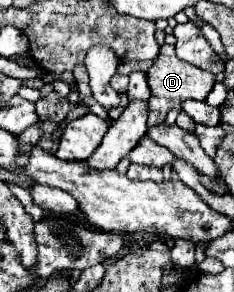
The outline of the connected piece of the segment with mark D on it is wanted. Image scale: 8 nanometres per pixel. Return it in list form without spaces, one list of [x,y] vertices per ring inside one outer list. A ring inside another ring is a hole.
[[[164,45],[160,49],[160,57],[158,57],[158,63],[154,63],[150,69],[148,69],[148,85],[152,89],[152,97],[148,99],[148,109],[150,109],[150,115],[148,115],[148,125],[156,125],[160,121],[166,119],[166,113],[172,109],[172,107],[182,107],[182,103],[186,99],[198,99],[198,101],[204,101],[208,97],[208,93],[212,91],[212,85],[216,83],[216,77],[214,73],[208,73],[192,63],[186,63],[186,61],[180,61],[174,53],[174,47],[168,47]]]

